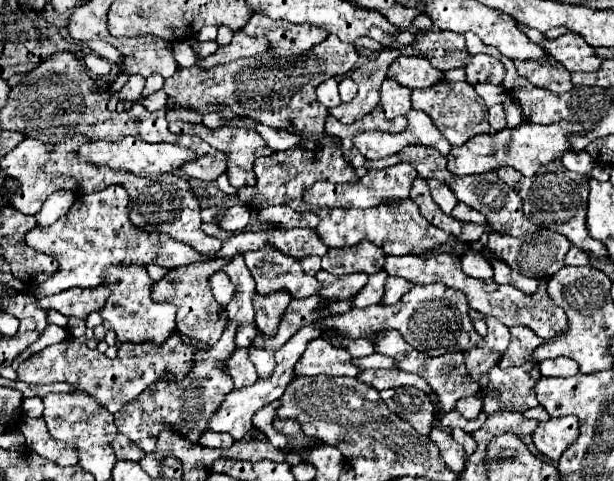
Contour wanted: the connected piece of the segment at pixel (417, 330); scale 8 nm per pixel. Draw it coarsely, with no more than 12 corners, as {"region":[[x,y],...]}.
{"region":[[413,287],[395,305],[327,317],[357,339],[397,329],[429,355],[487,347],[503,353],[509,329],[485,317],[475,331],[463,291]]}

